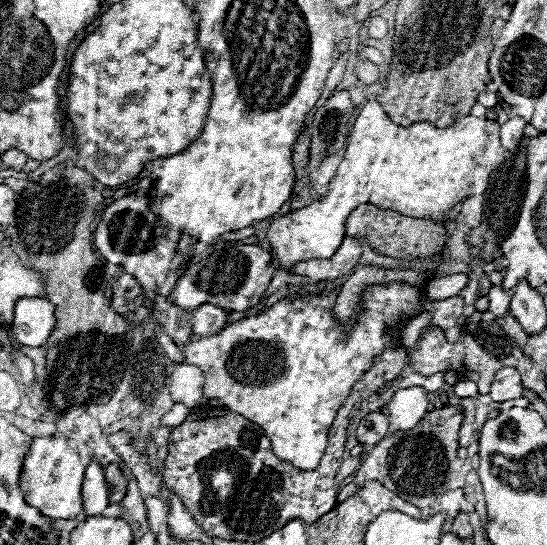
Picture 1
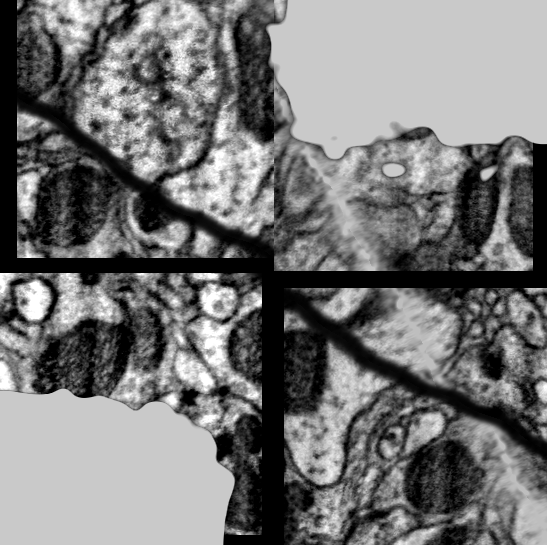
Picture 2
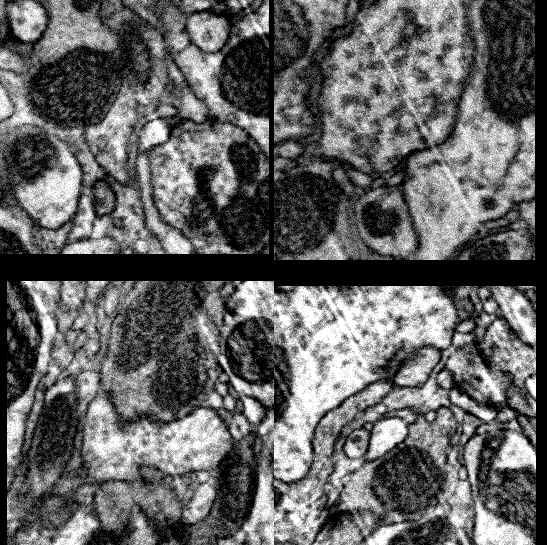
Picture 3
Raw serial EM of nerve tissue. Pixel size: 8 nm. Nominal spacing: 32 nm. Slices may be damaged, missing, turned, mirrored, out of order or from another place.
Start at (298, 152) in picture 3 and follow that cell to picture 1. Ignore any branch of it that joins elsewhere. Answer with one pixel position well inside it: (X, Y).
(13, 159)

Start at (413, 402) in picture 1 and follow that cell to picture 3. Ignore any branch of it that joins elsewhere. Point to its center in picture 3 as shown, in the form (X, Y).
(388, 433)

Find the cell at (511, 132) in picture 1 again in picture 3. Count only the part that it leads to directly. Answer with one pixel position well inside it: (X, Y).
(239, 428)

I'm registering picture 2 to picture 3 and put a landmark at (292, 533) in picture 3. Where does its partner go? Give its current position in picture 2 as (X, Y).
(322, 538)

